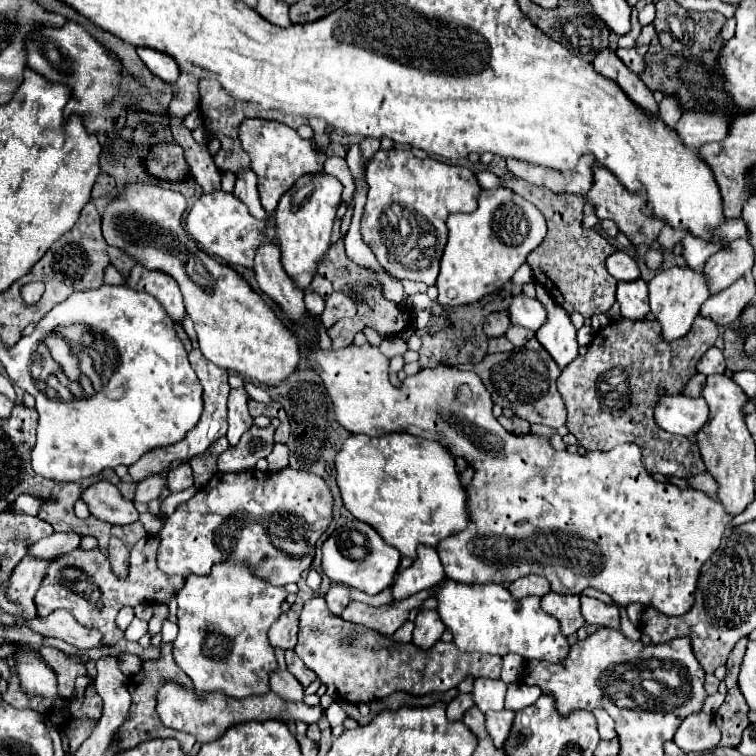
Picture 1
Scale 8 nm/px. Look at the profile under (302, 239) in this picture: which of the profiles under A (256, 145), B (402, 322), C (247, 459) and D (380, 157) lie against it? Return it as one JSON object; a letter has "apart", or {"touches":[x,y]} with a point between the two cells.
{"A":{"touches":[293,186]},"B":{"touches":[324,258]},"C":"apart","D":"apart"}

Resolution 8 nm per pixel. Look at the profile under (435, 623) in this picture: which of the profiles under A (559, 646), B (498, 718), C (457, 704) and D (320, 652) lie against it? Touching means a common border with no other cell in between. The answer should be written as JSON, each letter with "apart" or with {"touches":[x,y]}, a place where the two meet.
{"A":{"touches":[441,618]},"B":"apart","C":"apart","D":{"touches":[422,647]}}

